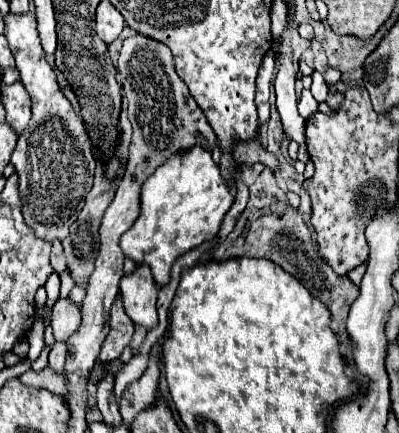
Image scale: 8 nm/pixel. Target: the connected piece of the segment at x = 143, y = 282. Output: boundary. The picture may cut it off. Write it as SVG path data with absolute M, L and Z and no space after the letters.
M141 265L131 275L121 279L121 295L125 313L135 325L141 325L145 329L157 327L157 285L153 281L153 275L149 267Z

